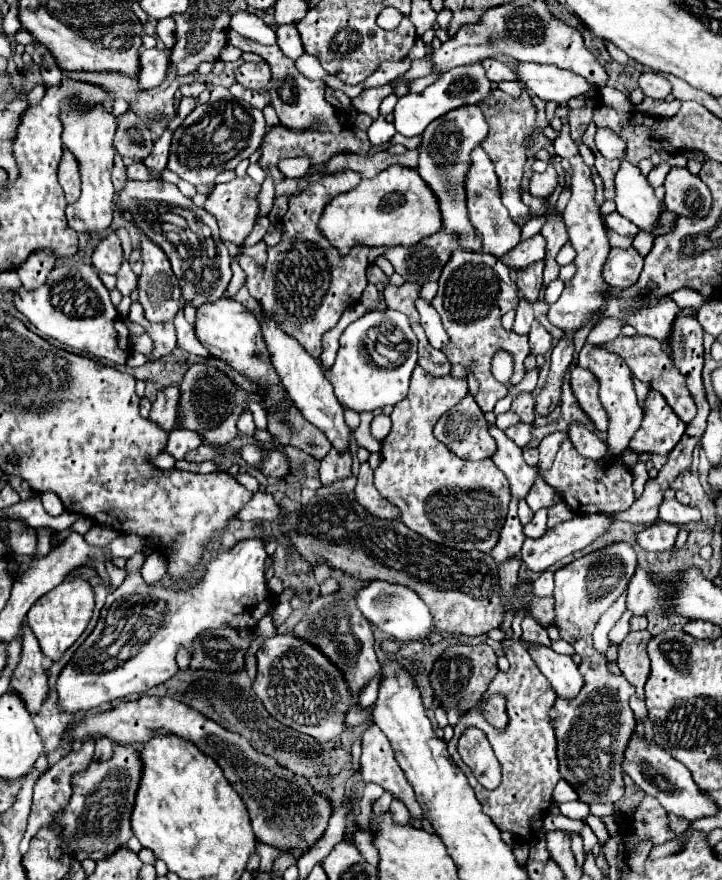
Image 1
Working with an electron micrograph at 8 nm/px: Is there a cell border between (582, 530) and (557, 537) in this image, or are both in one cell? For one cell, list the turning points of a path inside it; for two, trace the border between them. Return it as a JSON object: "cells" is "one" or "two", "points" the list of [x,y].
{"cells":"one","points":[[569,531]]}

